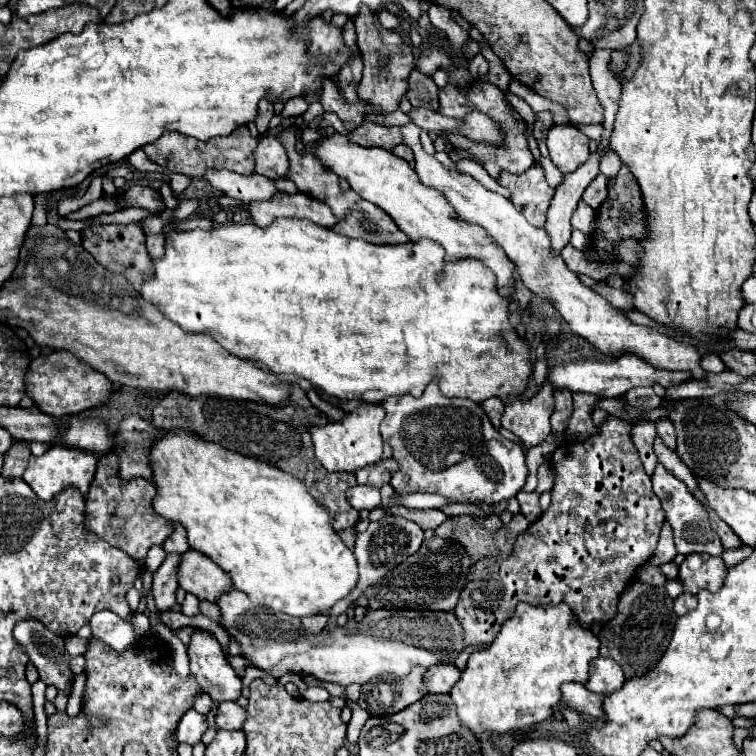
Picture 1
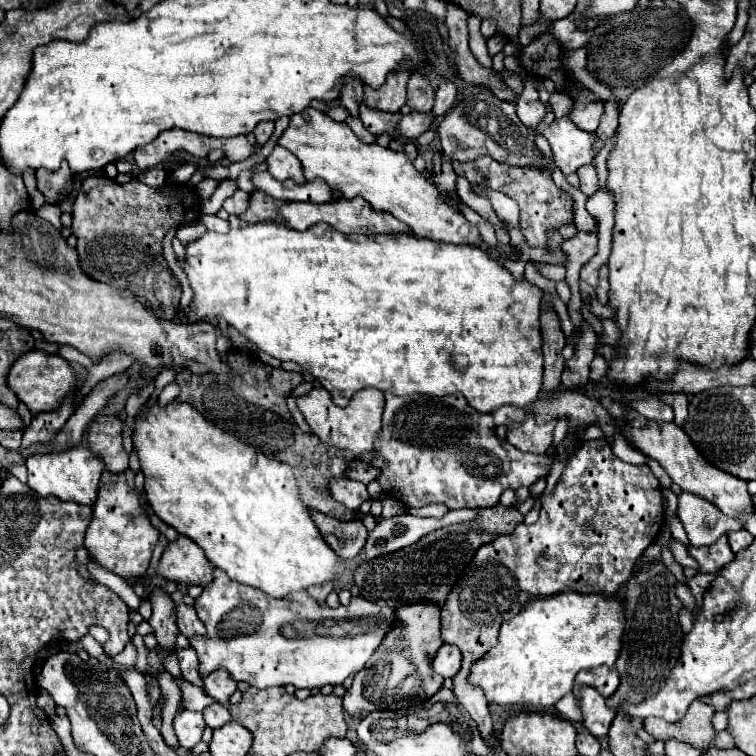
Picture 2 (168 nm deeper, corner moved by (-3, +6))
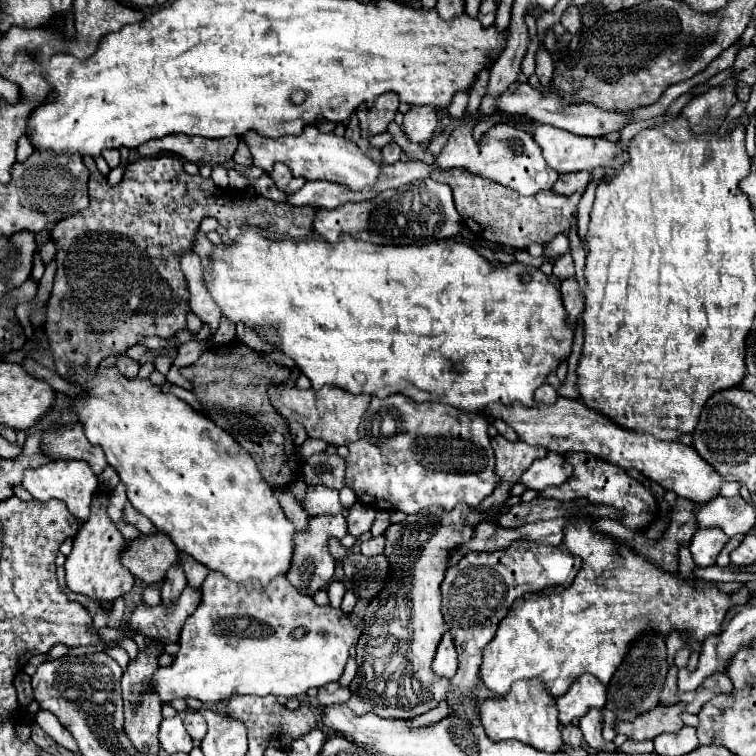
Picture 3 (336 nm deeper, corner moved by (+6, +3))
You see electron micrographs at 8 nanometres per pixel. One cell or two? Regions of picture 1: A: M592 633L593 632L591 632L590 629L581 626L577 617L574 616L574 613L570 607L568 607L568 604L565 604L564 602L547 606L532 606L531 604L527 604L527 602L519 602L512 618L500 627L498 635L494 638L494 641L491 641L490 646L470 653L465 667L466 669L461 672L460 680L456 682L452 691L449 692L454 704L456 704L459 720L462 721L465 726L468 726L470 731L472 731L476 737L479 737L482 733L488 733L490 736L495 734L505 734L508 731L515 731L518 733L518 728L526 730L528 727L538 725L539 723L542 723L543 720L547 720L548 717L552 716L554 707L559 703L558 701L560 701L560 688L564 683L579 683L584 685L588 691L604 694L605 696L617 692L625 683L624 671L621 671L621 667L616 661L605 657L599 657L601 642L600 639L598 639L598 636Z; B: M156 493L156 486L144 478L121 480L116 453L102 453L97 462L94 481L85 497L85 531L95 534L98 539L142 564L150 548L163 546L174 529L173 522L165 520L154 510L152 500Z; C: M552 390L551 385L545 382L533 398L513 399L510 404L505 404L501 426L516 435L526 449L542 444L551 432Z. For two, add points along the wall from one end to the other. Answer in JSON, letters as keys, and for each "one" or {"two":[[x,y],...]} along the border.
{"A":{"two":[[598,657],[590,663],[588,678],[582,684]]},"B":"one","C":"one"}

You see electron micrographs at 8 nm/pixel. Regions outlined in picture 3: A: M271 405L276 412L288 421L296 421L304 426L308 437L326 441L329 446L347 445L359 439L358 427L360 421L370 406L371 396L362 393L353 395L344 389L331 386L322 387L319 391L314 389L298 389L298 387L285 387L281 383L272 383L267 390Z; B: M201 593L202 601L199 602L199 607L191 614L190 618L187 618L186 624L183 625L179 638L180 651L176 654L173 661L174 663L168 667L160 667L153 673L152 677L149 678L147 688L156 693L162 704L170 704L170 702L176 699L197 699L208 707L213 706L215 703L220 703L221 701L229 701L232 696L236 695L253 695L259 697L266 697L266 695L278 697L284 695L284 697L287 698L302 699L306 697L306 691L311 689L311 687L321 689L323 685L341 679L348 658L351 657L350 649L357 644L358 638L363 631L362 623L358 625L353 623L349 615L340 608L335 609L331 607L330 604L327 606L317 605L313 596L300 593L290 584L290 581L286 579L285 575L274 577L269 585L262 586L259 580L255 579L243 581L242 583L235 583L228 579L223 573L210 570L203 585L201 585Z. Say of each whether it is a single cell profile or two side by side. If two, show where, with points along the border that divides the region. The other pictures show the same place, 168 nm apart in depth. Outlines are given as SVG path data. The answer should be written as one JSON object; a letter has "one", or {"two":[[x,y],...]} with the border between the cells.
{"A":"one","B":"one"}

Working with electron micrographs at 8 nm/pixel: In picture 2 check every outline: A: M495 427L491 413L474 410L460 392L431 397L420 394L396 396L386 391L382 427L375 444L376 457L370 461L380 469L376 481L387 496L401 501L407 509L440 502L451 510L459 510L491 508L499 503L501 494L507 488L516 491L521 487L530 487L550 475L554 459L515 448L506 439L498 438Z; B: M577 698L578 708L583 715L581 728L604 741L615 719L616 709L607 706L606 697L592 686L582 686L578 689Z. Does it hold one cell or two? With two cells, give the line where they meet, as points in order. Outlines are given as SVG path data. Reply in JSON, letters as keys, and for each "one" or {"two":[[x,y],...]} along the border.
{"A":"one","B":"one"}

